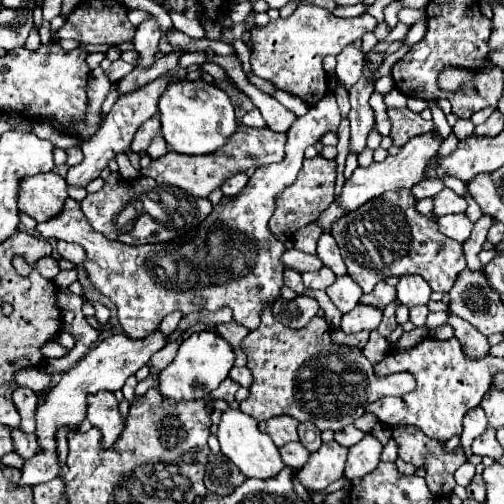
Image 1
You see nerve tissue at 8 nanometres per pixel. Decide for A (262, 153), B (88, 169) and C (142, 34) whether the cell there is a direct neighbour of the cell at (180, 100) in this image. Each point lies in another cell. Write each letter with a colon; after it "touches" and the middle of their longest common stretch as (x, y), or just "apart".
A: touches (207, 153)
B: touches (161, 96)
C: apart

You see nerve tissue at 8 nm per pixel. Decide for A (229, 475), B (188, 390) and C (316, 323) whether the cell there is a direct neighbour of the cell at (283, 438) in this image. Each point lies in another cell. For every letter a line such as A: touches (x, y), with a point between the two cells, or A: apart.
A: apart
B: apart
C: touches (282, 414)

